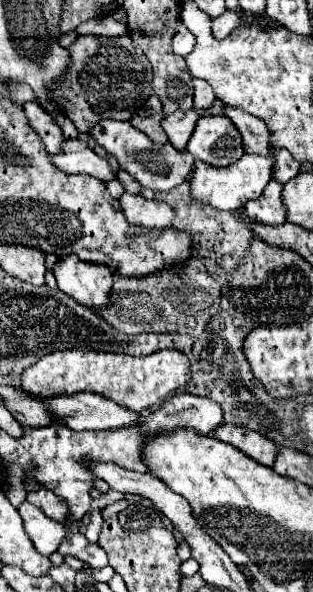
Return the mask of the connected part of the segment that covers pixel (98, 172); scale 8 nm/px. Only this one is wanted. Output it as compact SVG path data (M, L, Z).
M66 139L58 155L48 155L52 165L64 173L86 173L100 181L116 179L106 159L98 157L84 141Z

